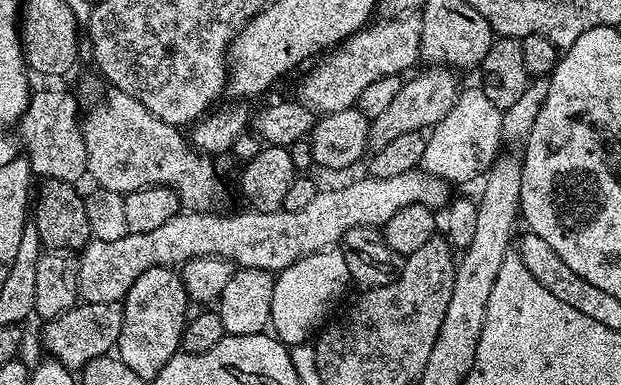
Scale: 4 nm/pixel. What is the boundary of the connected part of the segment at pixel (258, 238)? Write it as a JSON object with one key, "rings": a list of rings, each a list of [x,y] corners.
{"rings":[[[422,168],[405,171],[405,175],[393,175],[393,179],[377,179],[370,175],[363,175],[360,181],[351,181],[340,189],[327,189],[316,192],[314,199],[301,211],[289,211],[282,208],[272,213],[235,213],[232,217],[222,217],[216,211],[180,211],[169,223],[161,223],[153,231],[144,233],[127,233],[125,239],[112,241],[96,241],[94,239],[83,246],[77,257],[79,266],[79,295],[86,303],[113,303],[122,302],[129,287],[137,283],[137,275],[141,271],[149,271],[149,267],[182,266],[184,261],[192,261],[195,257],[224,257],[232,265],[240,269],[264,269],[278,275],[285,267],[297,263],[302,257],[314,253],[321,253],[324,249],[338,246],[343,236],[353,227],[370,225],[381,227],[401,207],[410,205],[424,205],[439,211],[446,206],[449,200],[448,182],[441,177],[424,171]]]}

